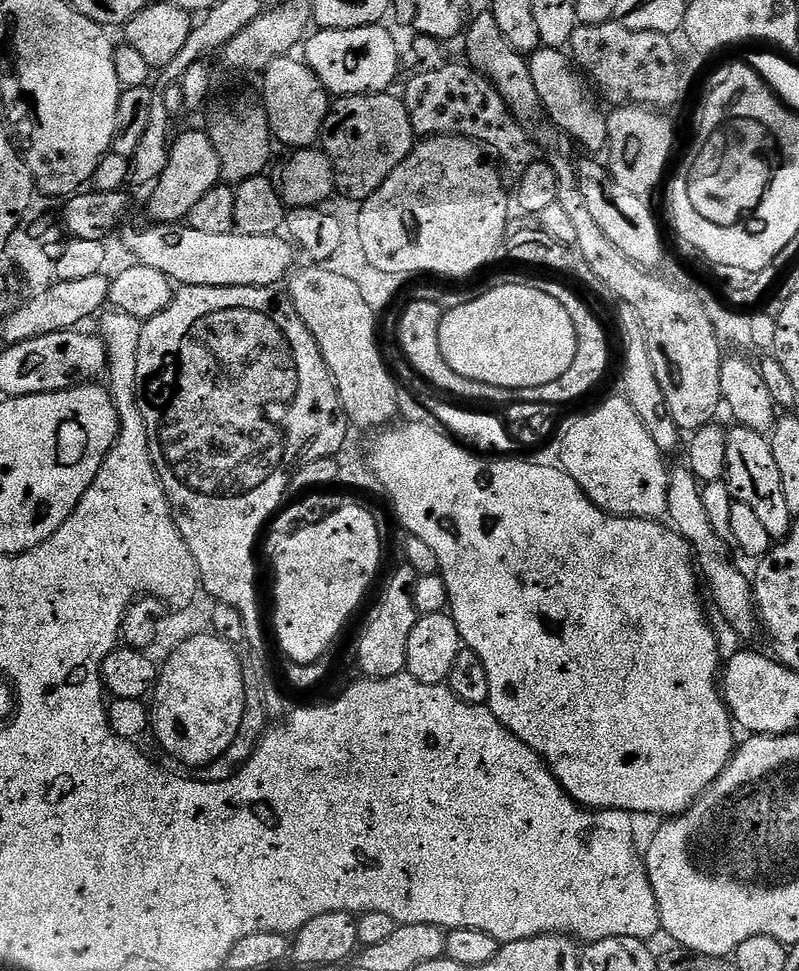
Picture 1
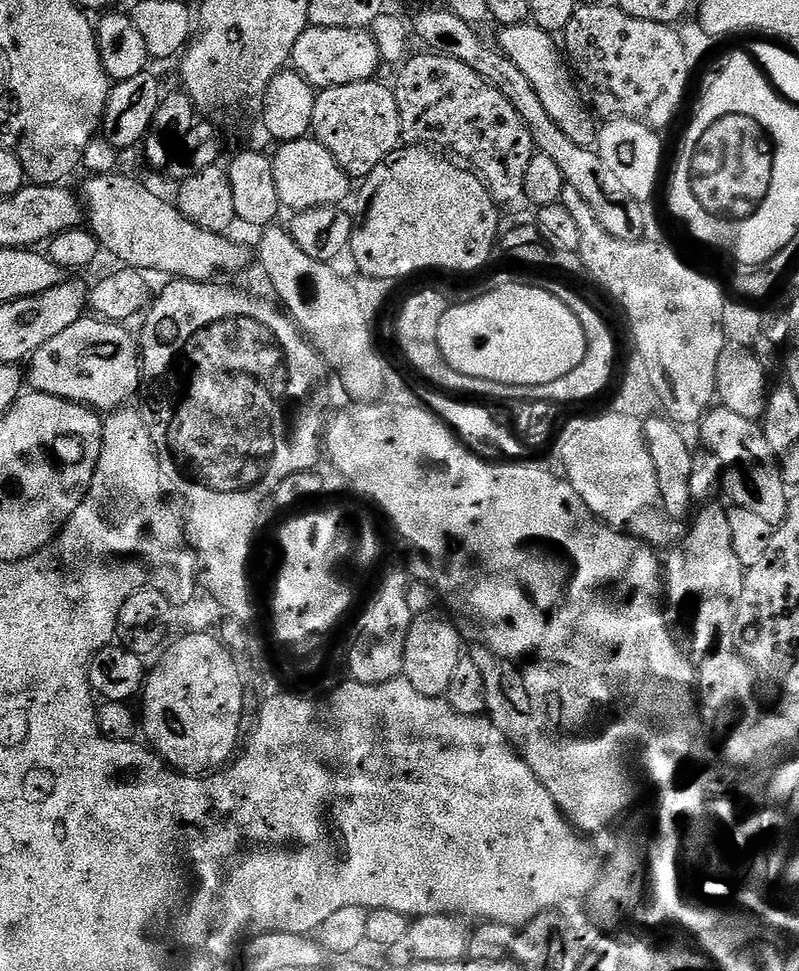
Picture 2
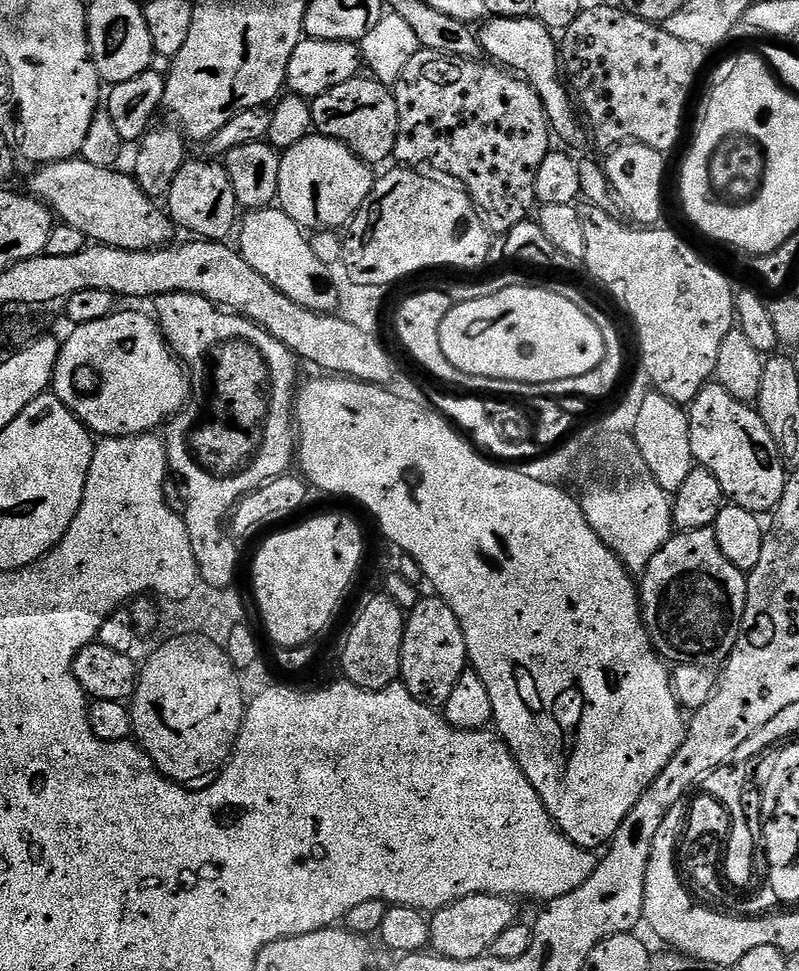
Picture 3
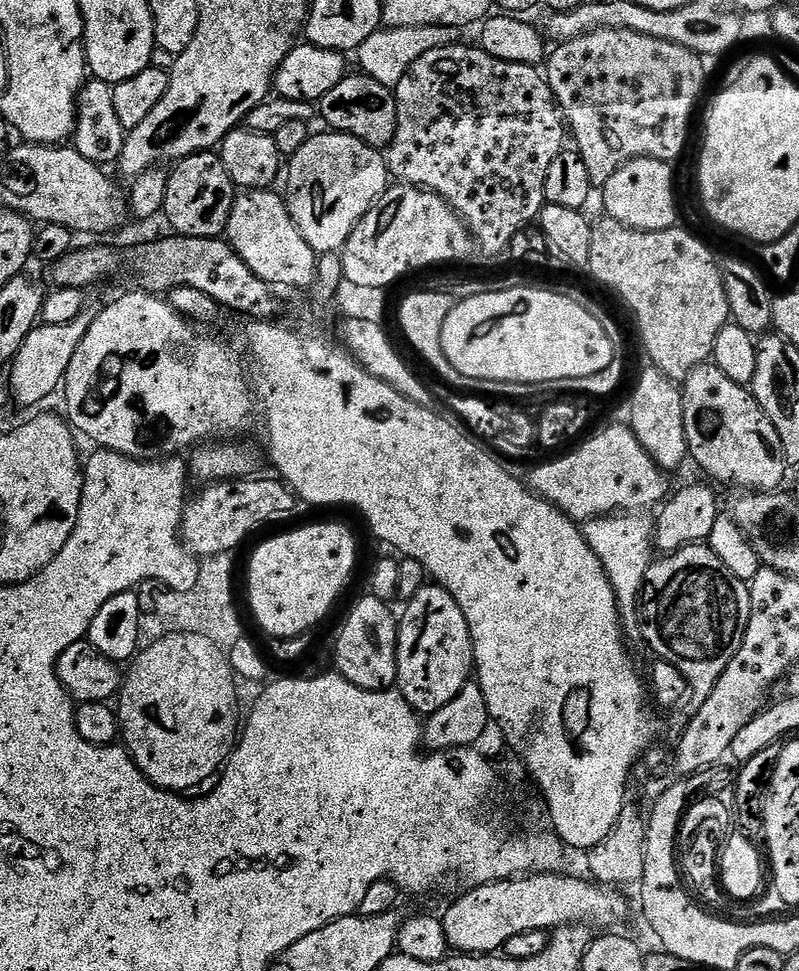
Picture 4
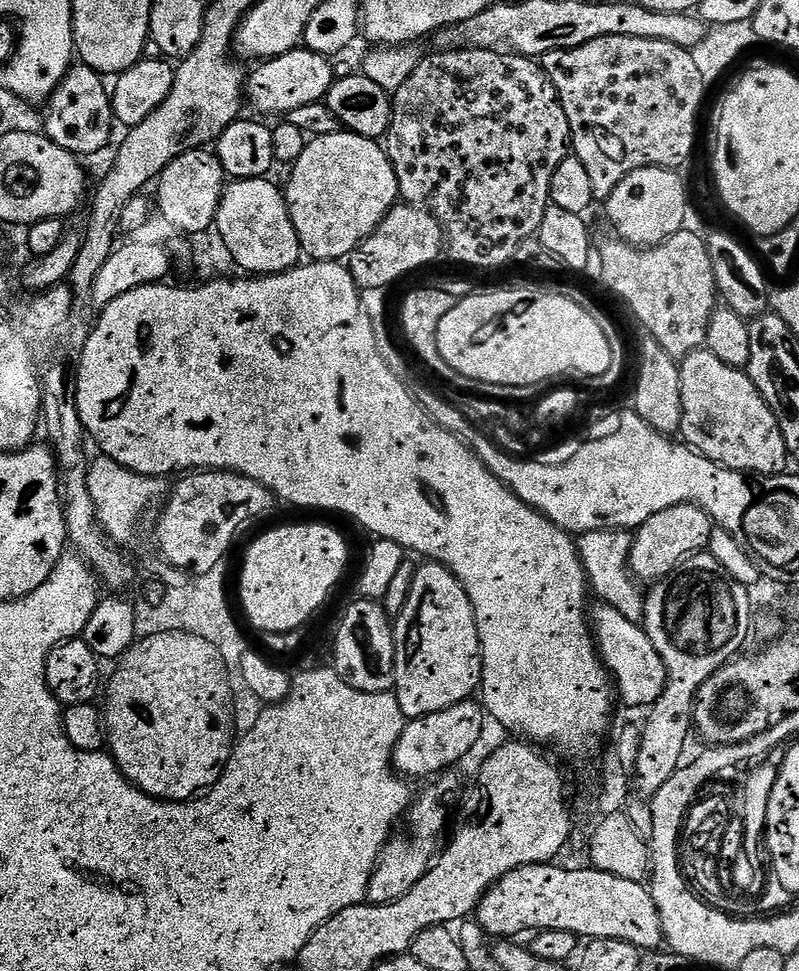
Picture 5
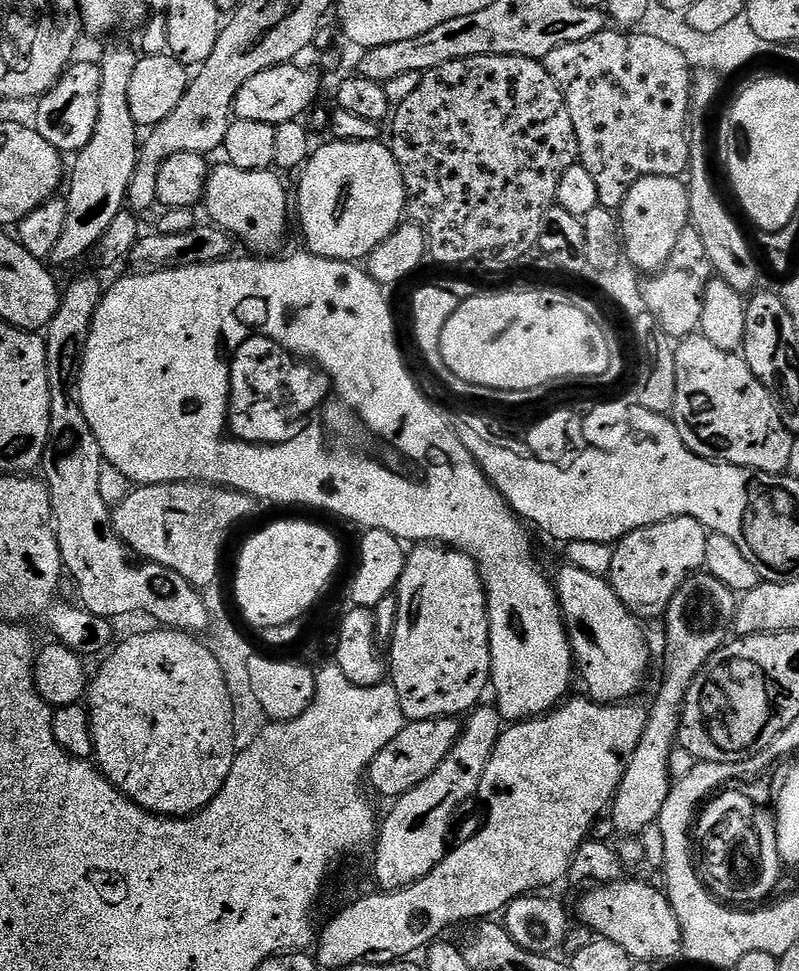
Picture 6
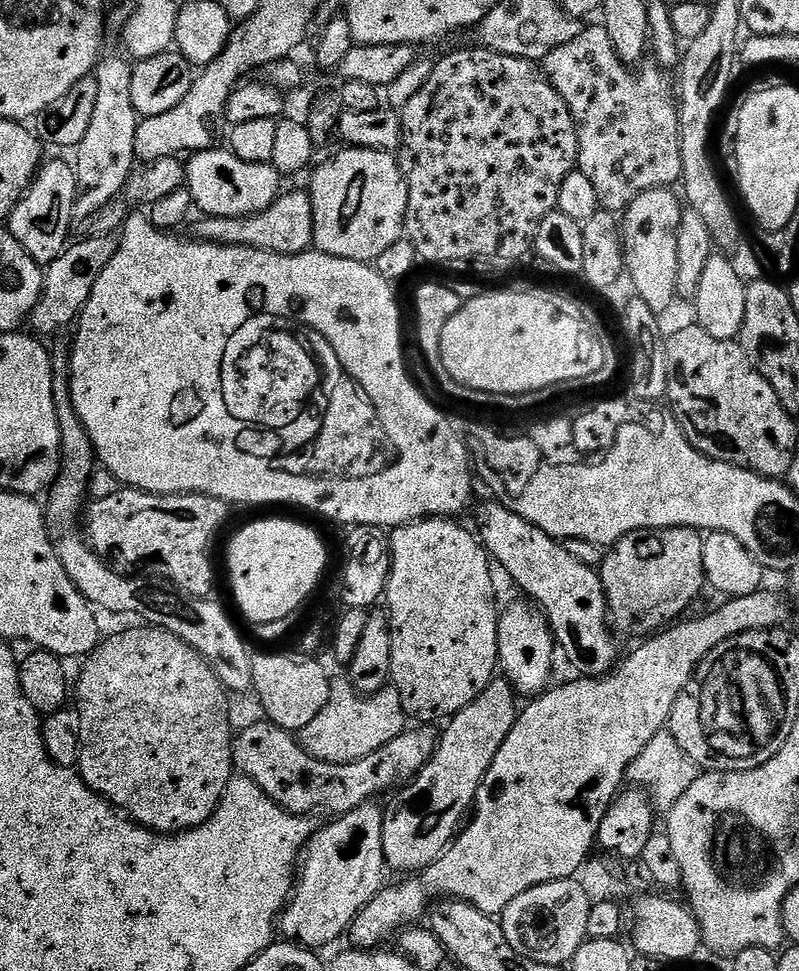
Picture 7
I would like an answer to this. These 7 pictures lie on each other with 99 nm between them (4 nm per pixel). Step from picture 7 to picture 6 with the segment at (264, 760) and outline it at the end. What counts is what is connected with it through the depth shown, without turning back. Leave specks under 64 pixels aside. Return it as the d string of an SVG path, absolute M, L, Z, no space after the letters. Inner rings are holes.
M443 716L429 720L414 720L405 723L403 730L390 742L390 746L382 746L382 750L374 758L374 762L366 773L367 783L371 791L380 796L395 798L414 790L418 782L430 778L438 766L454 750L454 742L458 742L462 731L462 724L457 717ZM373 788L373 789L372 789Z

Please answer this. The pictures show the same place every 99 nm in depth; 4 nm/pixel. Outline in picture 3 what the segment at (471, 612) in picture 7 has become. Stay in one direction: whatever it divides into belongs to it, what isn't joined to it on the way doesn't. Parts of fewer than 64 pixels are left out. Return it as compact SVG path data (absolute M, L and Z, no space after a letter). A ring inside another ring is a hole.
M421 599L420 605L407 613L399 679L423 704L443 706L450 694L454 694L458 678L469 667L468 651L462 626L458 618L454 618L454 610L450 610L442 599L431 599Z

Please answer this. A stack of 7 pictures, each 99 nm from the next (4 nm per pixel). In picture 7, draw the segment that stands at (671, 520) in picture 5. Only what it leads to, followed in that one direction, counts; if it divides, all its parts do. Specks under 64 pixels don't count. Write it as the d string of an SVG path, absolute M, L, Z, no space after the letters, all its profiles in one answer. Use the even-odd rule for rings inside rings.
M665 528L661 532L648 529L631 532L605 553L598 573L605 590L607 615L610 617L611 627L620 636L622 634L647 638L665 626L679 621L687 613L684 611L695 602L696 595L706 588L702 566L702 540L703 535L694 528Z

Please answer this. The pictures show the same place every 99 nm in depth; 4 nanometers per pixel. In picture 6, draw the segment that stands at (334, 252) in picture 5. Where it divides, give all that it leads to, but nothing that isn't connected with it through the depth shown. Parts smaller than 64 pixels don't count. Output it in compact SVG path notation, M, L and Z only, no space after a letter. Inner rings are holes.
M333 139L315 149L308 157L300 176L300 189L294 192L294 204L300 207L300 228L304 231L307 251L327 260L364 262L390 234L394 234L406 216L408 192L404 188L402 170L387 143L370 141L342 141Z

